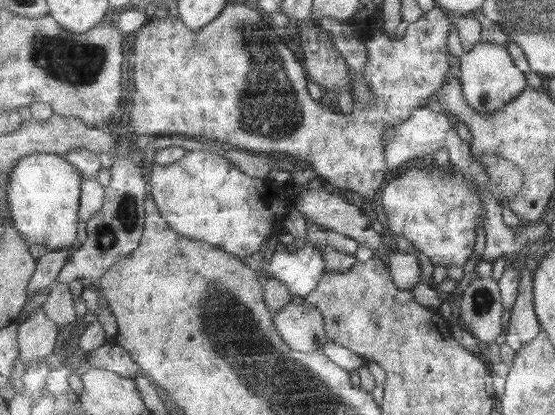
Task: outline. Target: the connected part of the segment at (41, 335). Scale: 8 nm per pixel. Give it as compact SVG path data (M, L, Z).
M45 308L20 325L19 346L21 359L26 368L34 362L46 360L58 345L60 326L52 322Z

